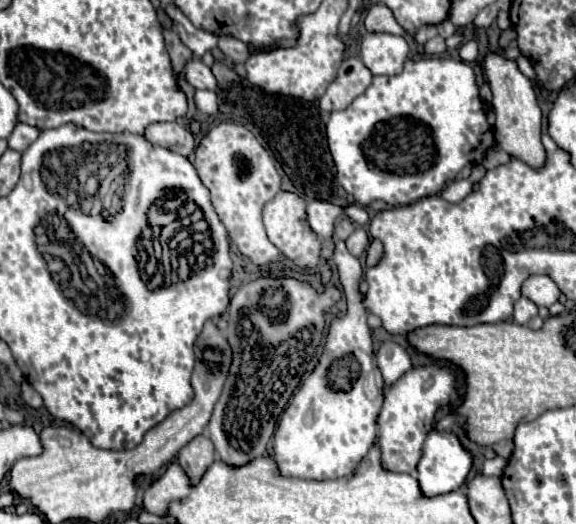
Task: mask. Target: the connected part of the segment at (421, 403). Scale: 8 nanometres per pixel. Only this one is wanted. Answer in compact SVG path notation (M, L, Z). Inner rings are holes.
M425 364L405 372L385 392L385 402L379 414L379 448L383 466L391 472L415 474L415 468L423 456L423 444L431 428L435 426L437 412L459 400L457 374L439 364Z

